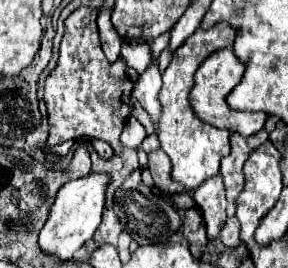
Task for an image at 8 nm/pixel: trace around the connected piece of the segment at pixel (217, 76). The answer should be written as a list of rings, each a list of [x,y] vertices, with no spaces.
[[[226,47],[226,49],[220,49],[216,53],[212,53],[202,65],[200,69],[196,71],[196,77],[194,77],[194,87],[192,87],[192,93],[190,93],[190,101],[192,101],[192,107],[194,107],[194,113],[214,125],[214,127],[220,127],[220,129],[228,129],[230,133],[240,133],[244,137],[250,137],[250,135],[256,135],[268,115],[266,113],[244,113],[244,111],[236,111],[232,107],[228,107],[226,103],[226,95],[240,83],[242,79],[242,73],[244,73],[244,63],[240,63],[240,59],[234,55],[232,47]]]

